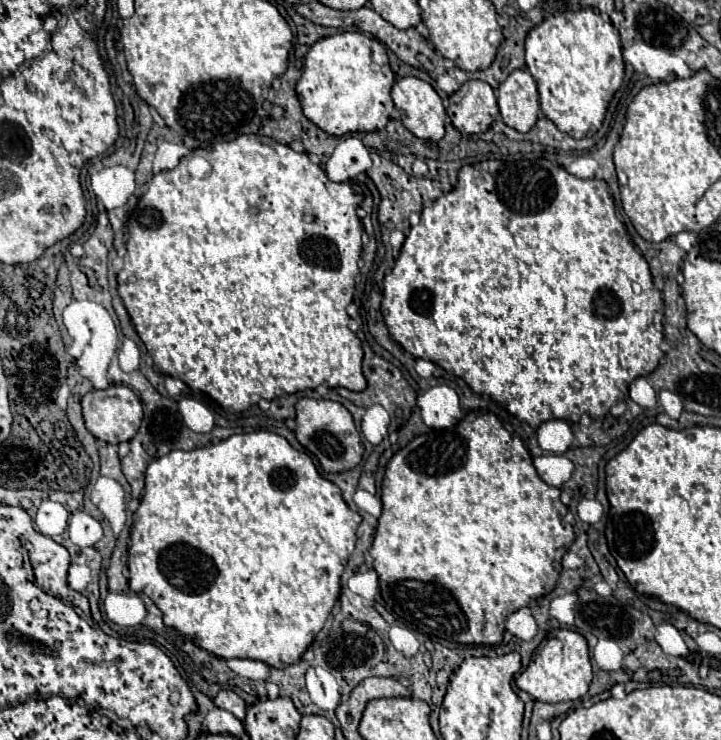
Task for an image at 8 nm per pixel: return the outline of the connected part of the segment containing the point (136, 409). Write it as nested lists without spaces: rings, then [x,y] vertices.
[[[110,385],[108,389],[102,391],[90,391],[82,397],[82,415],[84,415],[84,423],[86,429],[100,441],[106,443],[122,443],[122,441],[130,441],[134,437],[134,433],[140,427],[142,421],[142,403],[136,397],[136,393],[126,387],[126,385]]]

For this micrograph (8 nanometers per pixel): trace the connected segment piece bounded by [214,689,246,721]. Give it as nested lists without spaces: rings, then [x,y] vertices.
[[[222,689],[222,691],[218,691],[214,703],[216,703],[216,707],[230,711],[230,713],[232,713],[234,717],[238,717],[240,721],[242,721],[244,715],[246,715],[246,711],[244,711],[246,705],[244,705],[244,701],[242,701],[234,691],[230,691],[230,689]]]

